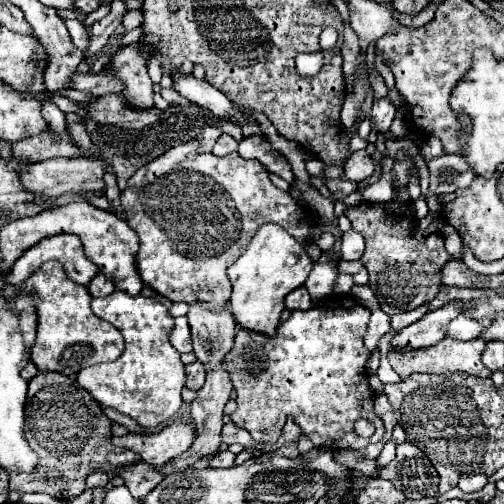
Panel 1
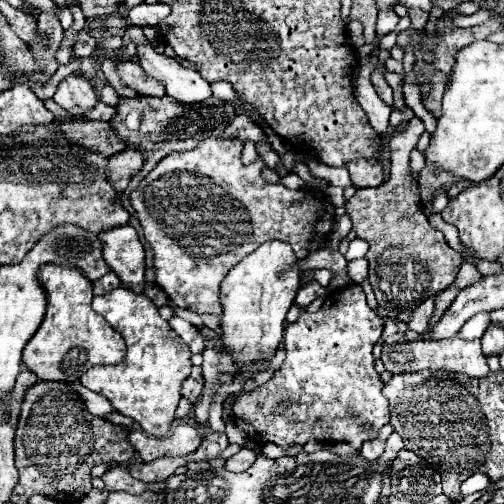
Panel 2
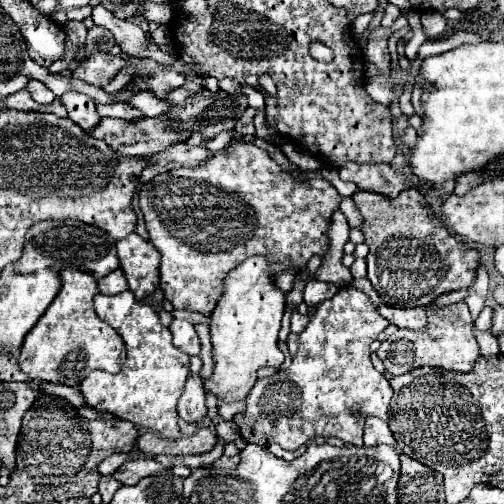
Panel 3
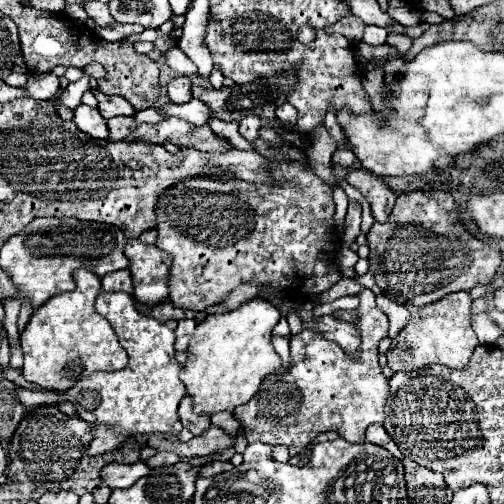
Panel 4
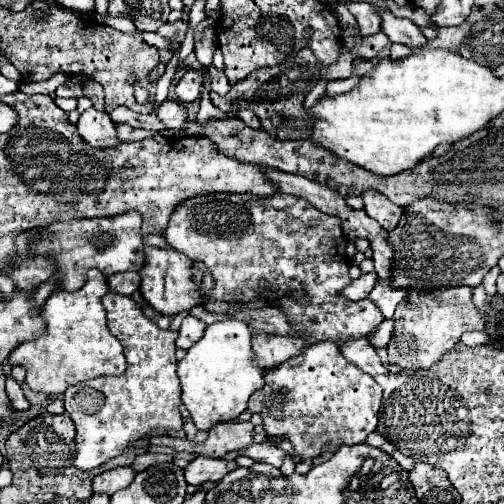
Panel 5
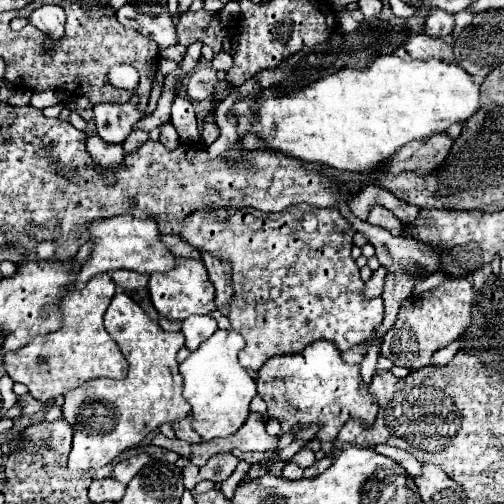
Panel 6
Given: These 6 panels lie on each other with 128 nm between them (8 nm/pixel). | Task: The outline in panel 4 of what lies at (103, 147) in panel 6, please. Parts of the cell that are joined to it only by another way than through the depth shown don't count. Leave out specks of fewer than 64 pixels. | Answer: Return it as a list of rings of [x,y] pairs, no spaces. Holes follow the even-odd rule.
[[[78,104],[74,108],[74,124],[86,132],[92,138],[108,138],[108,128],[106,128],[106,118],[98,112],[98,108]]]

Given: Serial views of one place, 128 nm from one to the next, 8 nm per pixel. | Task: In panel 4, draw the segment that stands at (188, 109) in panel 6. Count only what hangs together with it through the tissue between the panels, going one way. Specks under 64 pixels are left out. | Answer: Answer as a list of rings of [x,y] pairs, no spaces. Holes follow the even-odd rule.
[[[148,108],[148,110],[136,110],[136,112],[134,112],[134,118],[136,118],[138,122],[150,122],[150,124],[154,124],[154,122],[158,122],[162,116],[158,114],[156,108]]]

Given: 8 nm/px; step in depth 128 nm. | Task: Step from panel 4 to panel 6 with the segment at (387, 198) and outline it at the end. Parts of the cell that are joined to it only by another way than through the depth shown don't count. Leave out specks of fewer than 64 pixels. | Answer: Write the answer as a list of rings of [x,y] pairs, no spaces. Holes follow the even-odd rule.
[[[374,204],[370,208],[368,222],[374,224],[374,226],[380,226],[380,228],[386,228],[392,236],[400,236],[402,234],[402,222],[392,214],[392,210],[388,210],[388,208],[380,206],[380,204]]]

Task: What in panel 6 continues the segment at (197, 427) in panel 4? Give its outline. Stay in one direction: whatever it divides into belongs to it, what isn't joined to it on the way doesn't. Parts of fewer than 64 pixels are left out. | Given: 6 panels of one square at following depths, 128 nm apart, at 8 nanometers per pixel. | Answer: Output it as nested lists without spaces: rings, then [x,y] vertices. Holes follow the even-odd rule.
[[[190,414],[184,420],[172,424],[172,428],[176,432],[176,438],[180,438],[180,440],[186,440],[186,442],[200,442],[202,440],[200,434],[192,428],[192,416]]]

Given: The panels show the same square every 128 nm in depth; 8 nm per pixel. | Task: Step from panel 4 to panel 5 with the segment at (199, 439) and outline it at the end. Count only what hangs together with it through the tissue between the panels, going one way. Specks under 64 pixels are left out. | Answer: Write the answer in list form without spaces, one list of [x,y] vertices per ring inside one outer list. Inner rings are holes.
[[[226,422],[226,424],[216,424],[202,444],[192,444],[186,440],[170,440],[168,444],[178,452],[220,458],[230,450],[240,450],[250,446],[254,436],[252,428],[254,426],[250,422]]]

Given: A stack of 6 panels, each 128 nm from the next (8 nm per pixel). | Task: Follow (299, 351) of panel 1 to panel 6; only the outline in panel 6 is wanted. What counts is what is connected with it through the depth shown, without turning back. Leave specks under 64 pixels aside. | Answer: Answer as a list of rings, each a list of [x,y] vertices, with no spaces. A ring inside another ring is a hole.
[[[318,340],[298,354],[268,360],[260,368],[256,382],[258,396],[268,406],[268,418],[276,418],[282,424],[282,432],[292,432],[294,436],[302,428],[316,424],[318,432],[314,440],[322,444],[326,456],[332,454],[336,436],[348,420],[362,420],[364,428],[376,420],[378,404],[360,378],[360,366],[344,362],[338,348],[328,340]]]

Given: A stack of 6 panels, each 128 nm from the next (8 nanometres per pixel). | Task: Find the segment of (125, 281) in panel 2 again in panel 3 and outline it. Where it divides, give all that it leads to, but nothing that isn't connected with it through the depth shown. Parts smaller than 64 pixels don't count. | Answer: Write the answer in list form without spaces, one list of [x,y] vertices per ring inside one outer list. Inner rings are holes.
[[[132,232],[116,242],[116,252],[120,268],[128,280],[128,288],[134,292],[136,300],[150,296],[160,284],[158,250],[148,240],[142,240],[136,232]]]

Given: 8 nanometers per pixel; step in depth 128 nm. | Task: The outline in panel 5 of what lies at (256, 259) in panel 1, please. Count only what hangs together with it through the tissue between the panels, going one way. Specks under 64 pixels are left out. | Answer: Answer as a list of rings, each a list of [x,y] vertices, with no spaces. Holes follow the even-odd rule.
[[[226,318],[206,326],[204,336],[192,348],[188,348],[186,356],[178,362],[178,378],[182,384],[182,402],[188,408],[194,424],[200,430],[210,430],[216,422],[228,422],[240,416],[246,410],[250,396],[264,386],[264,374],[268,370],[256,364],[256,356],[252,352],[252,328],[246,320]]]

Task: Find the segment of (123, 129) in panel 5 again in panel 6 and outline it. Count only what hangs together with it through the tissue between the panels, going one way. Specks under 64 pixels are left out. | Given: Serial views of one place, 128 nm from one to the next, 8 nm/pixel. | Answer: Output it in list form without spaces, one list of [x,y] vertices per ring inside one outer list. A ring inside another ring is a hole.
[[[134,130],[134,132],[130,132],[130,136],[124,140],[124,152],[128,154],[128,152],[132,152],[134,148],[138,148],[140,144],[144,144],[144,130]]]

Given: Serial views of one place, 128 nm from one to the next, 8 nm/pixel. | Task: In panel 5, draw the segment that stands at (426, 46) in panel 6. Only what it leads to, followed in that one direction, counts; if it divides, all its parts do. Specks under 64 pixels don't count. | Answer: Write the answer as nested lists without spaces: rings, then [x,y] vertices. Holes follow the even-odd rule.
[[[374,6],[374,8],[382,18],[382,32],[390,38],[390,42],[400,42],[400,44],[406,44],[410,48],[418,48],[418,46],[424,46],[428,42],[412,20],[396,18],[390,10],[378,8],[378,6]]]

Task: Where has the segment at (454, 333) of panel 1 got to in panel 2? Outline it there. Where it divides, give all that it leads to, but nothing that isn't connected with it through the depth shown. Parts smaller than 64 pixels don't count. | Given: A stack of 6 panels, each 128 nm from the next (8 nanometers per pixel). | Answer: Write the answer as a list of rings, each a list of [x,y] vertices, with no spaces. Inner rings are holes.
[[[480,312],[476,316],[472,316],[462,328],[460,328],[460,338],[464,340],[474,340],[474,338],[482,338],[484,330],[490,326],[490,316],[488,312]]]

